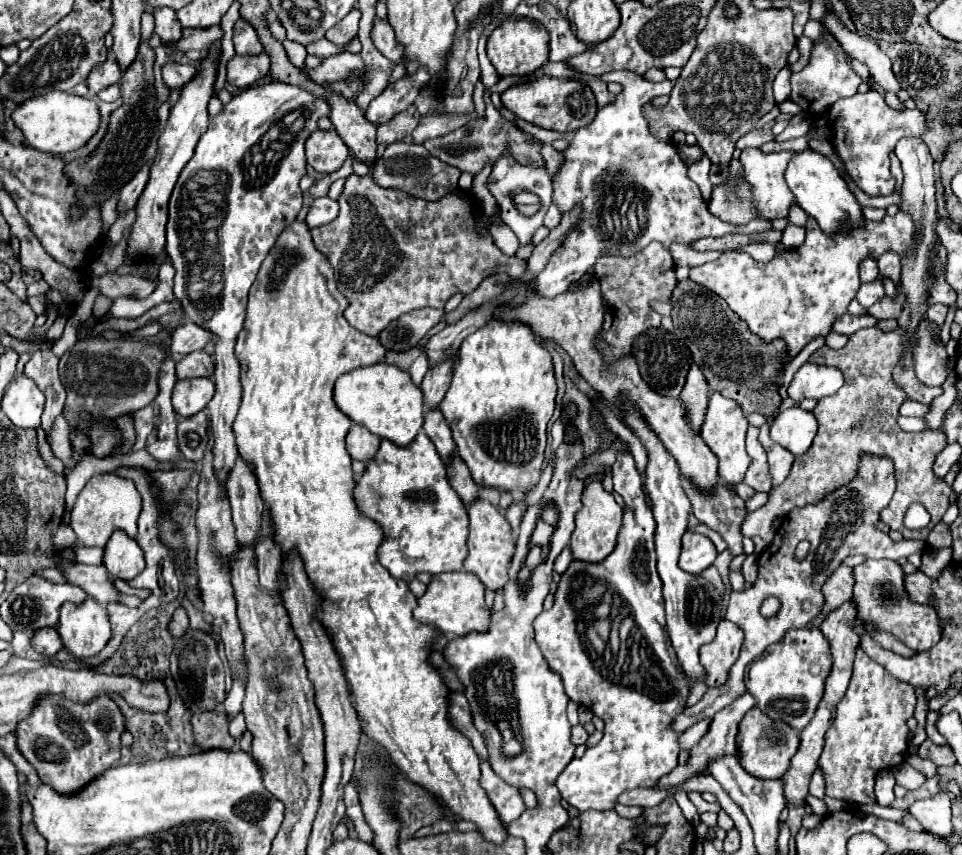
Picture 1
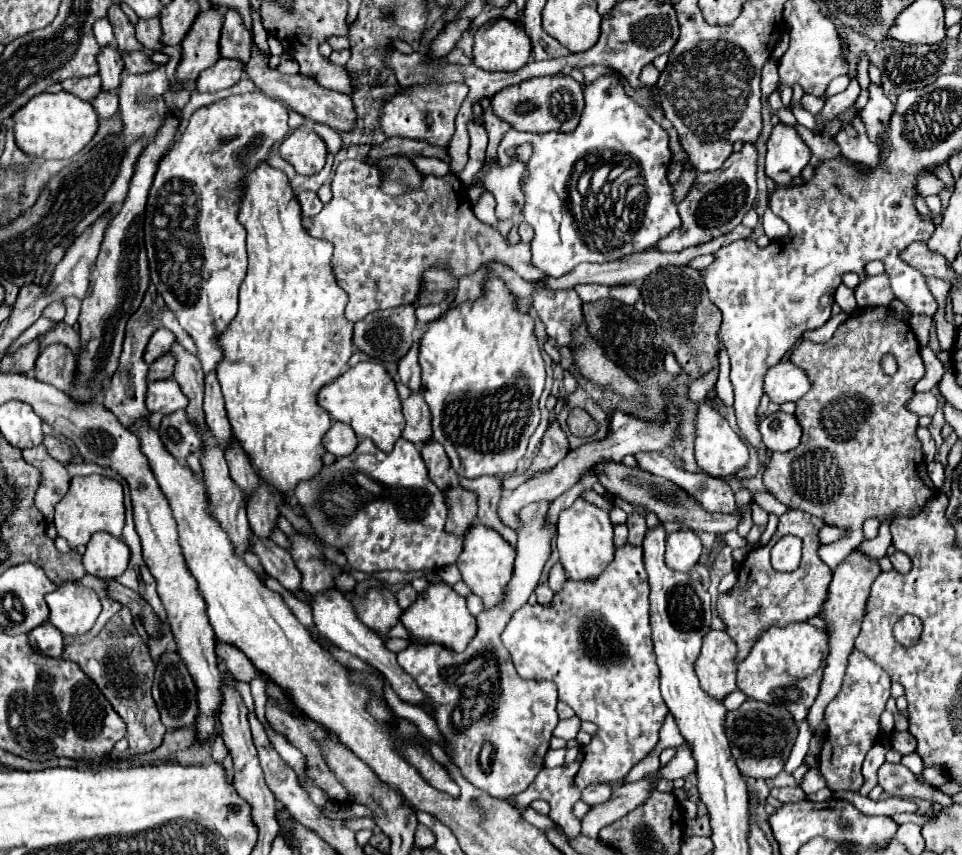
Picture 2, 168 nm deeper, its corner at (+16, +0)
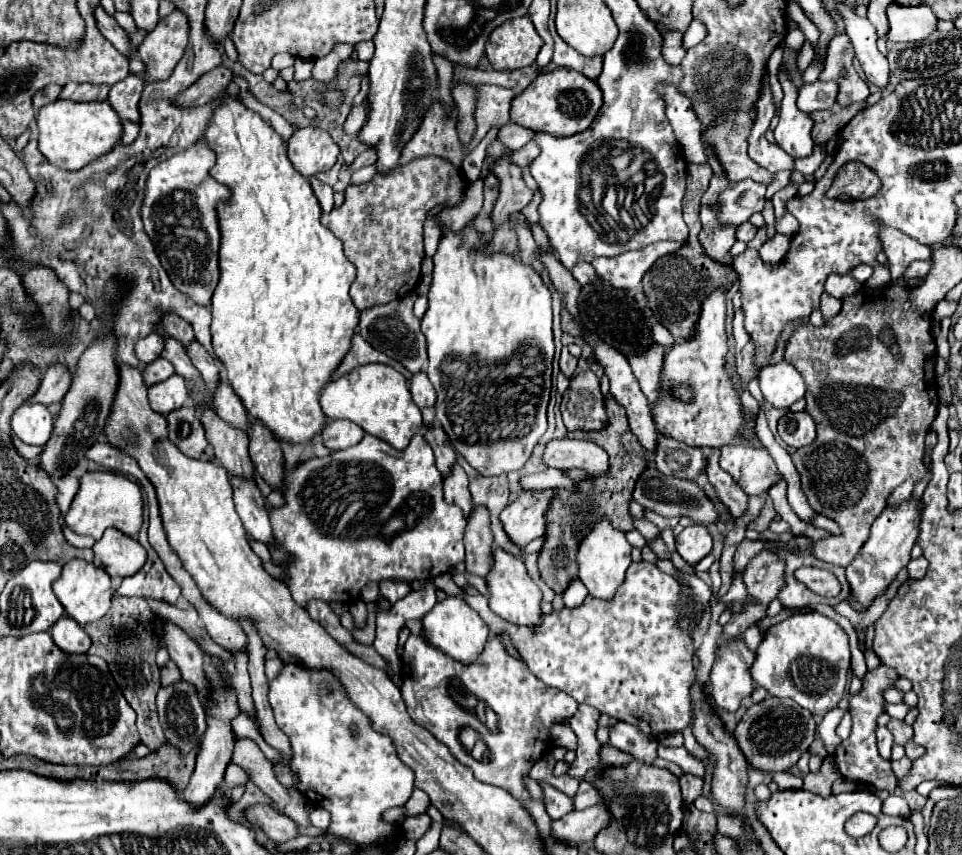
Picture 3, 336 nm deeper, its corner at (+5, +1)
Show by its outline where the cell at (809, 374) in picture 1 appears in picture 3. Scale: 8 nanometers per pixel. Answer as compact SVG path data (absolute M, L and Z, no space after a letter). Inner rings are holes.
M787 361L765 365L759 371L759 387L763 399L779 409L787 409L791 403L805 395L803 377Z

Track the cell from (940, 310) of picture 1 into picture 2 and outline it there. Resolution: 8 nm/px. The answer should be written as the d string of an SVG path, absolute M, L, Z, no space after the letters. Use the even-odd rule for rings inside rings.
M912 316L912 330L922 346L928 346L928 332L930 332L932 318L930 316Z

